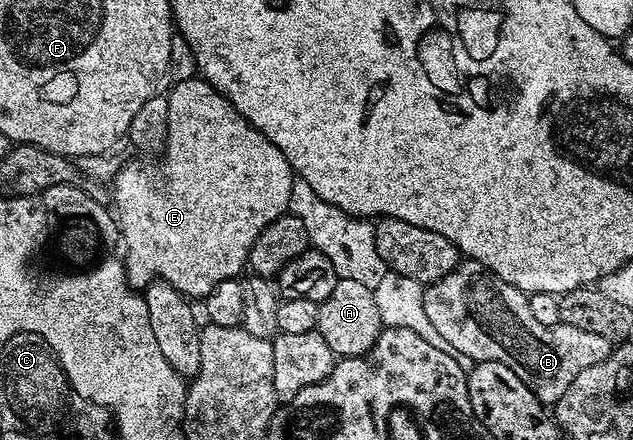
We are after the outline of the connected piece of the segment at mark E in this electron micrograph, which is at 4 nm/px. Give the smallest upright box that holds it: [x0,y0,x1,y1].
[112,76,296,299]

